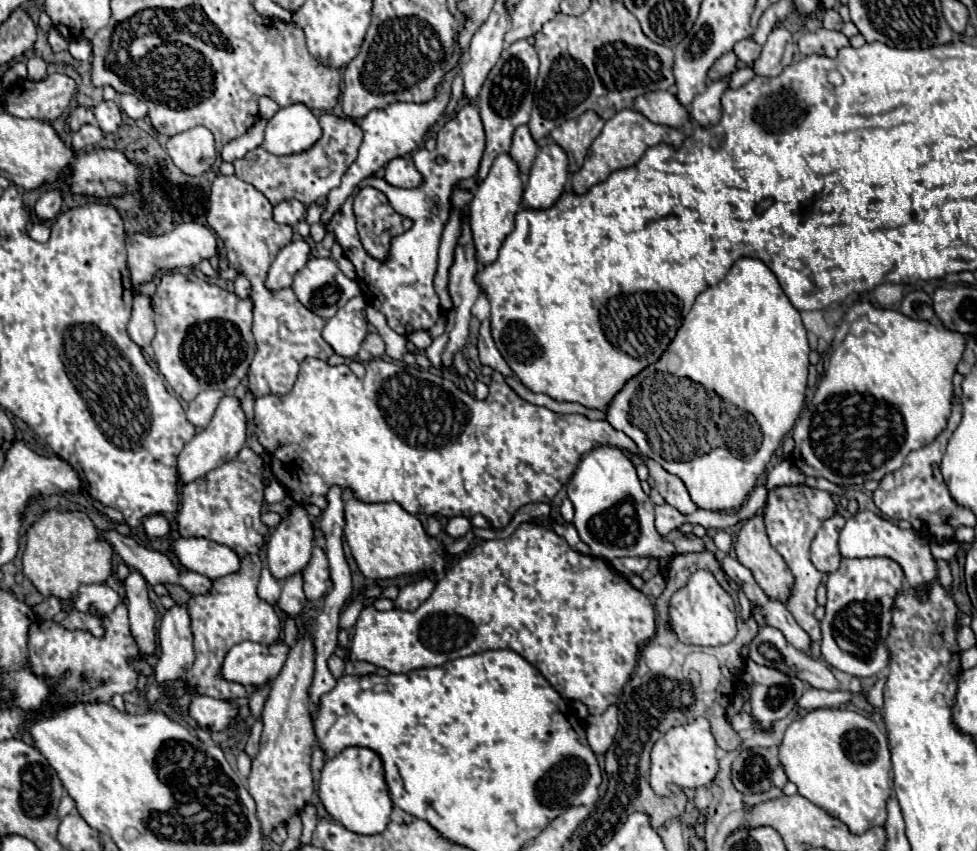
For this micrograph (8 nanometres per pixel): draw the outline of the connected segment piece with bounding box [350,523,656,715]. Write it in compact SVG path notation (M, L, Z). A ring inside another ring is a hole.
M520 523L510 537L484 541L482 545L476 545L464 557L460 557L444 573L444 577L436 583L436 587L434 587L432 595L426 599L426 603L422 603L414 613L400 611L400 609L376 611L374 607L364 607L358 621L356 621L356 625L354 625L354 637L352 637L350 653L354 653L354 657L358 661L368 661L376 667L388 669L390 673L408 673L408 671L414 671L414 669L420 669L420 667L438 667L438 665L444 665L446 661L466 657L466 655L474 655L474 653L482 653L482 651L488 651L488 649L512 649L518 655L522 655L528 663L532 663L562 697L578 699L588 707L590 715L600 715L610 705L616 703L622 687L626 685L628 677L632 675L632 671L636 667L638 643L642 647L652 637L654 631L656 631L656 613L654 613L652 603L648 601L648 597L642 595L638 589L634 589L622 575L616 575L612 571L612 567L606 565L604 559L588 557L588 555L582 555L578 551L572 551L560 535L556 535L552 529L548 529L546 523Z

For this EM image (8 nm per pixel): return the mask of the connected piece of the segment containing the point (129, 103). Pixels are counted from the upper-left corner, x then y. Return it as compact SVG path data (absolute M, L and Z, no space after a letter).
M120 93L118 95L118 105L120 109L130 117L130 119L142 119L148 115L148 107L134 95L130 93Z

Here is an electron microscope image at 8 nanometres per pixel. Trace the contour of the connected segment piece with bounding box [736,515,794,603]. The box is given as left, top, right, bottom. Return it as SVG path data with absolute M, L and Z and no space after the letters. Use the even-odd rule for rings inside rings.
M754 515L752 519L748 519L748 521L742 523L738 539L736 539L736 555L738 555L738 561L752 571L754 581L758 583L758 587L770 599L780 601L780 603L786 603L790 599L790 591L792 591L792 585L794 585L792 571L788 569L788 565L784 563L784 559L780 557L780 553L770 545L766 529L764 529L764 521L762 521L760 515Z

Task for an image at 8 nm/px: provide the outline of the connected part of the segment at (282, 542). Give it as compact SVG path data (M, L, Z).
M294 505L290 515L272 531L268 539L268 569L274 579L300 573L312 551L312 523L302 505Z

